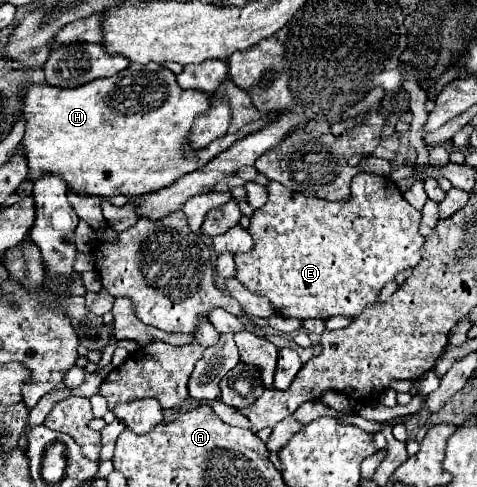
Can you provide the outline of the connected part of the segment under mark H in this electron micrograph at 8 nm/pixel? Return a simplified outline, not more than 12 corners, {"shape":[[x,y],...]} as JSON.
{"shape":[[156,63],[76,89],[30,85],[28,179],[146,195],[268,113],[192,149],[210,95]]}

